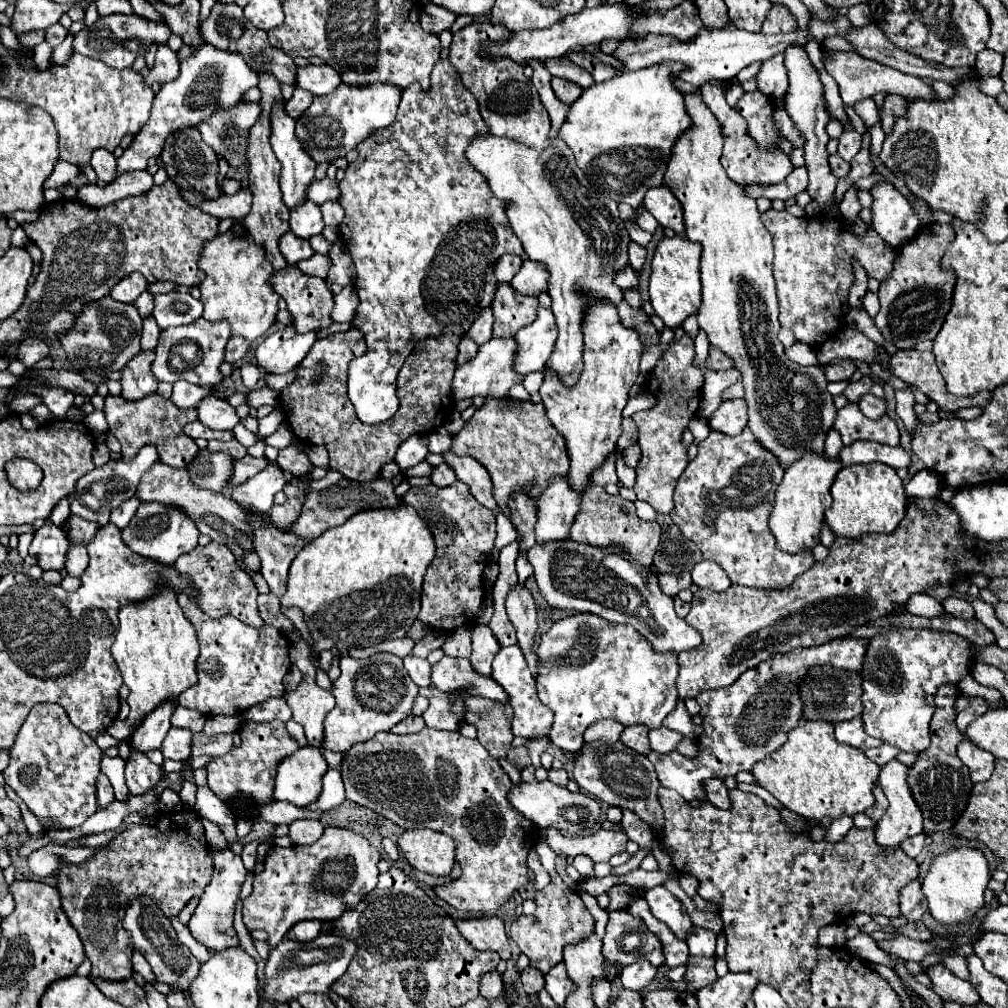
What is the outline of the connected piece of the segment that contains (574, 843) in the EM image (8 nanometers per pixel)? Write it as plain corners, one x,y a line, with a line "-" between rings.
542,829
542,833
544,833
546,843
554,849
556,855
560,853
568,857
588,855
594,863
608,861
612,855
624,851
626,841
628,841
624,833
606,831
606,829
600,829
592,833
590,837
574,837
574,839
562,837
556,829

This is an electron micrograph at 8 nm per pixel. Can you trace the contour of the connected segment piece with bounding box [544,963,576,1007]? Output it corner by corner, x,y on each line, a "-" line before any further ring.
558,963
556,967
552,967
546,975
546,991
550,993
550,997
556,1001
556,1005
564,1005
566,1003
566,997
576,991
576,983
572,983
572,979
568,977
566,973
566,967
564,963

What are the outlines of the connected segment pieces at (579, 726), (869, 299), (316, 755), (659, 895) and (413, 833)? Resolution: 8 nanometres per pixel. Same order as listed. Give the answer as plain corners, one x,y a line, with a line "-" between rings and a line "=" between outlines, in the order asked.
592,613
566,617
542,635
536,655
536,691
556,715
548,737
560,749
580,751
584,731
598,719
610,717
624,725
642,723
656,729
676,707
676,653
652,651
646,639
628,625
608,623
=
867,290
863,300
863,305
869,316
874,319
880,309
880,303
877,294
=
300,747
278,763
274,799
298,807
314,803
322,791
322,775
326,771
328,765
318,747
=
654,887
650,891
644,893
648,905
650,905
650,911
656,919
664,921
674,933
678,939
686,939
690,927
692,927
692,921
684,909
684,905
666,889
666,887
=
408,829
398,837
398,847
406,861
430,875
450,875
454,865
454,839
430,831
430,829

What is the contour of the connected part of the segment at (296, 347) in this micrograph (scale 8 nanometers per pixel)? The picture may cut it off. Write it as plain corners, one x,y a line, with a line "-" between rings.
292,325
266,337
256,349
258,367
266,373
288,373
298,367
316,341
316,331
298,335

